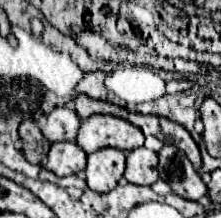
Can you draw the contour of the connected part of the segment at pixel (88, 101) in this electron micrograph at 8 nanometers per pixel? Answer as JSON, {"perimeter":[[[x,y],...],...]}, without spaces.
{"perimeter":[[[77,94],[77,98],[75,98],[75,110],[85,120],[91,114],[115,114],[115,104],[93,100],[93,98],[85,96],[85,94]]]}

